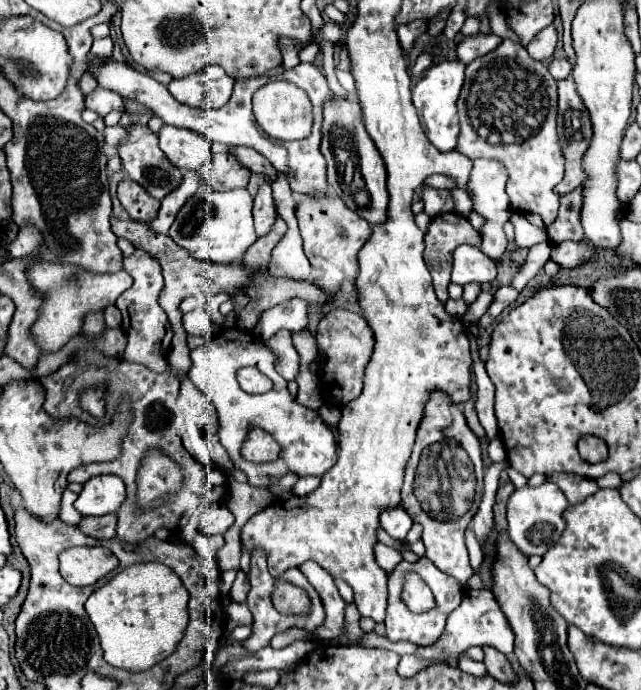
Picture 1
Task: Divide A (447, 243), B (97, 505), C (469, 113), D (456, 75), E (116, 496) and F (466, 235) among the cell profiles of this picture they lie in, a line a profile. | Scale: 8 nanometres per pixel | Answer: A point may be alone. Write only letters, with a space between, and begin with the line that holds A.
A F
B E
C
D

